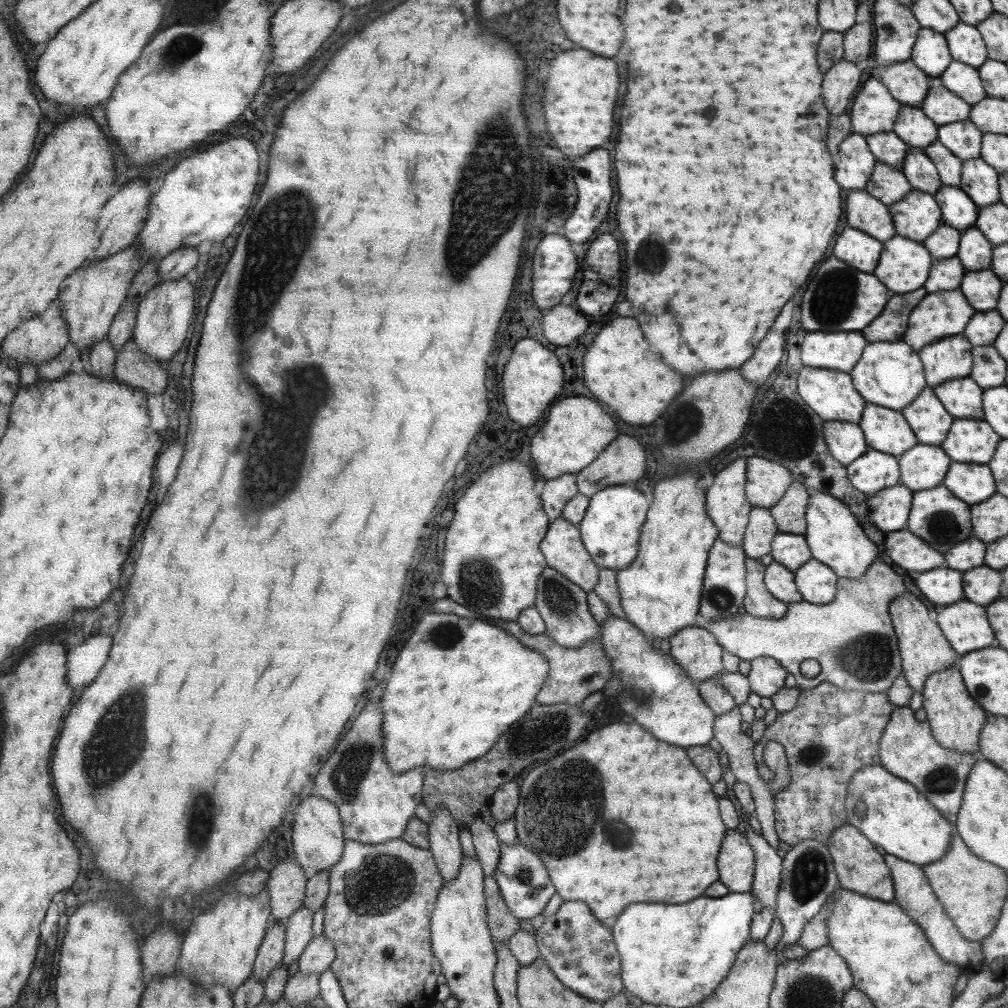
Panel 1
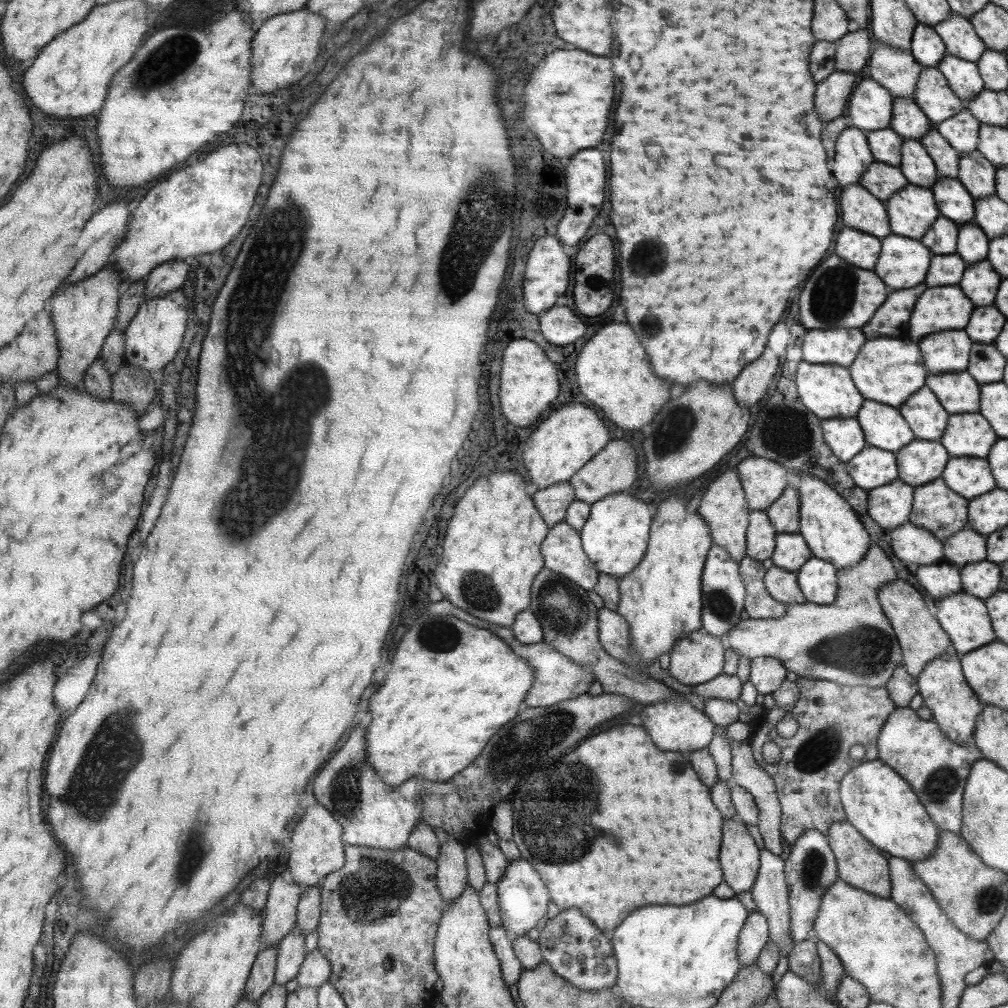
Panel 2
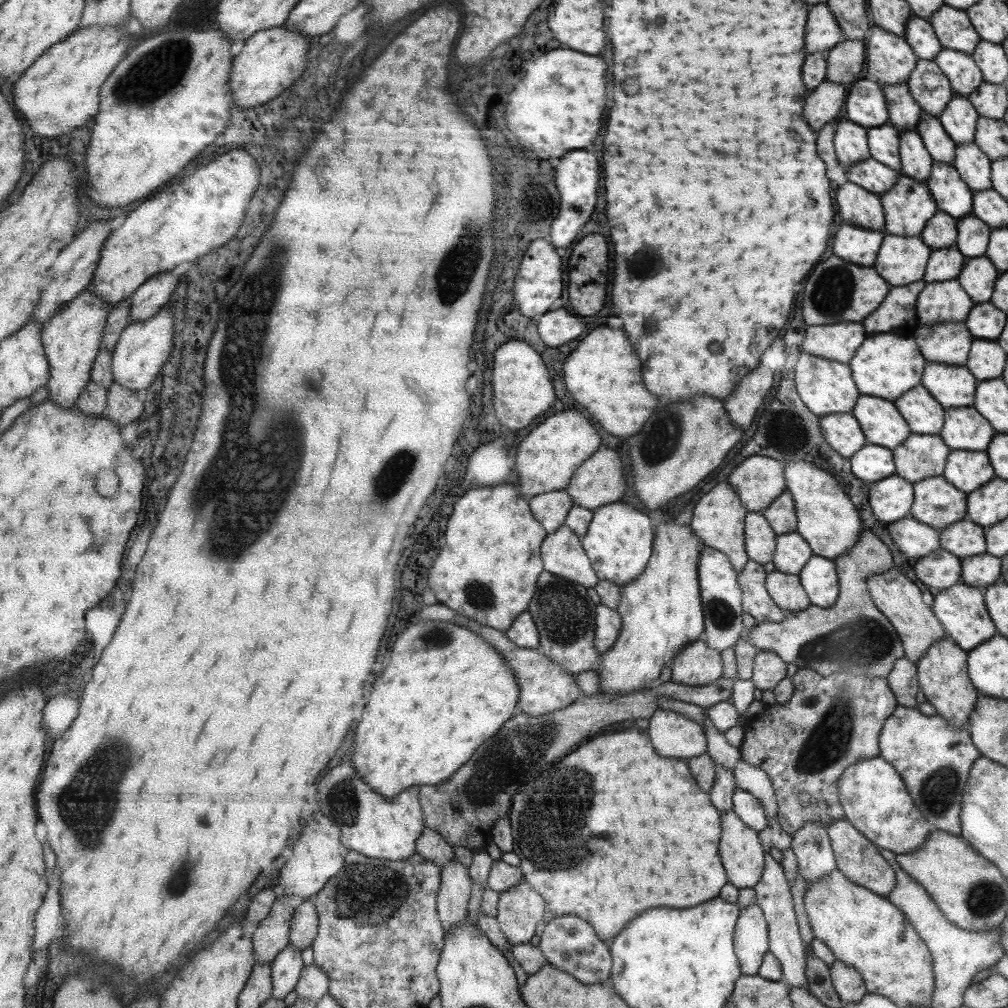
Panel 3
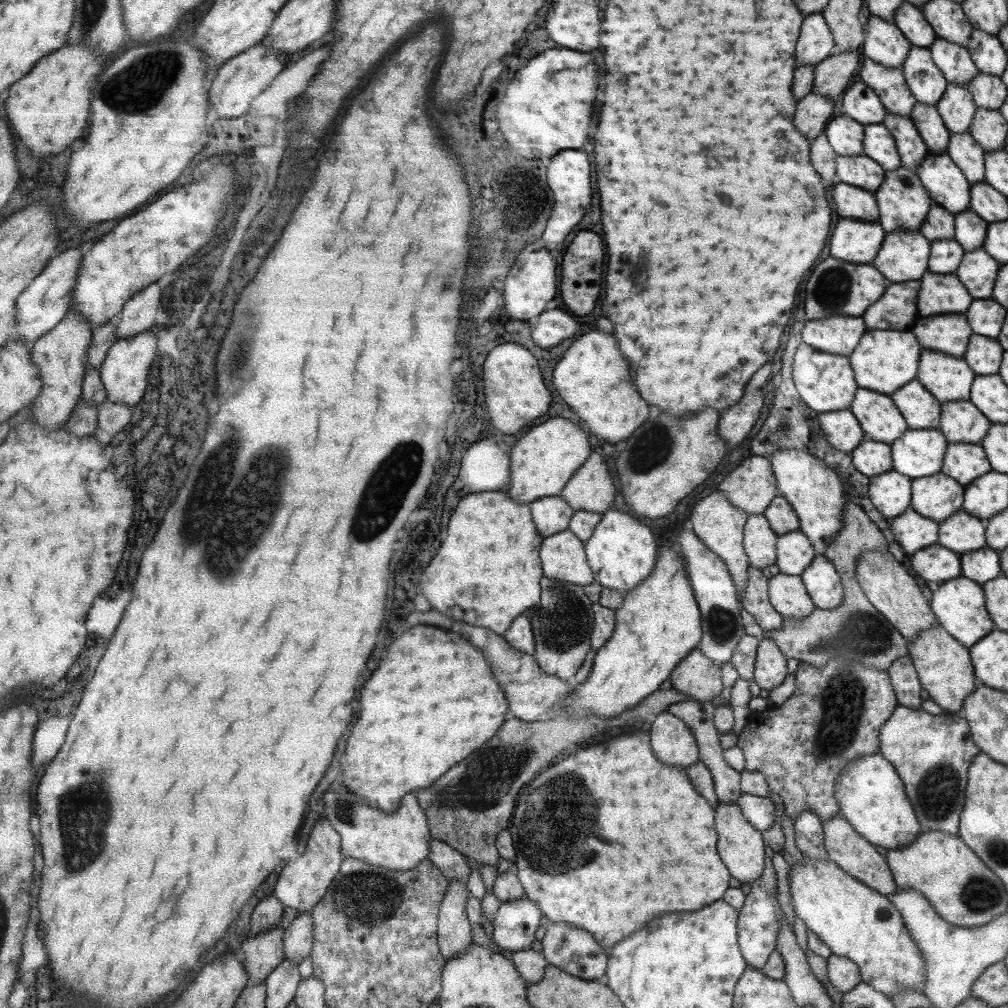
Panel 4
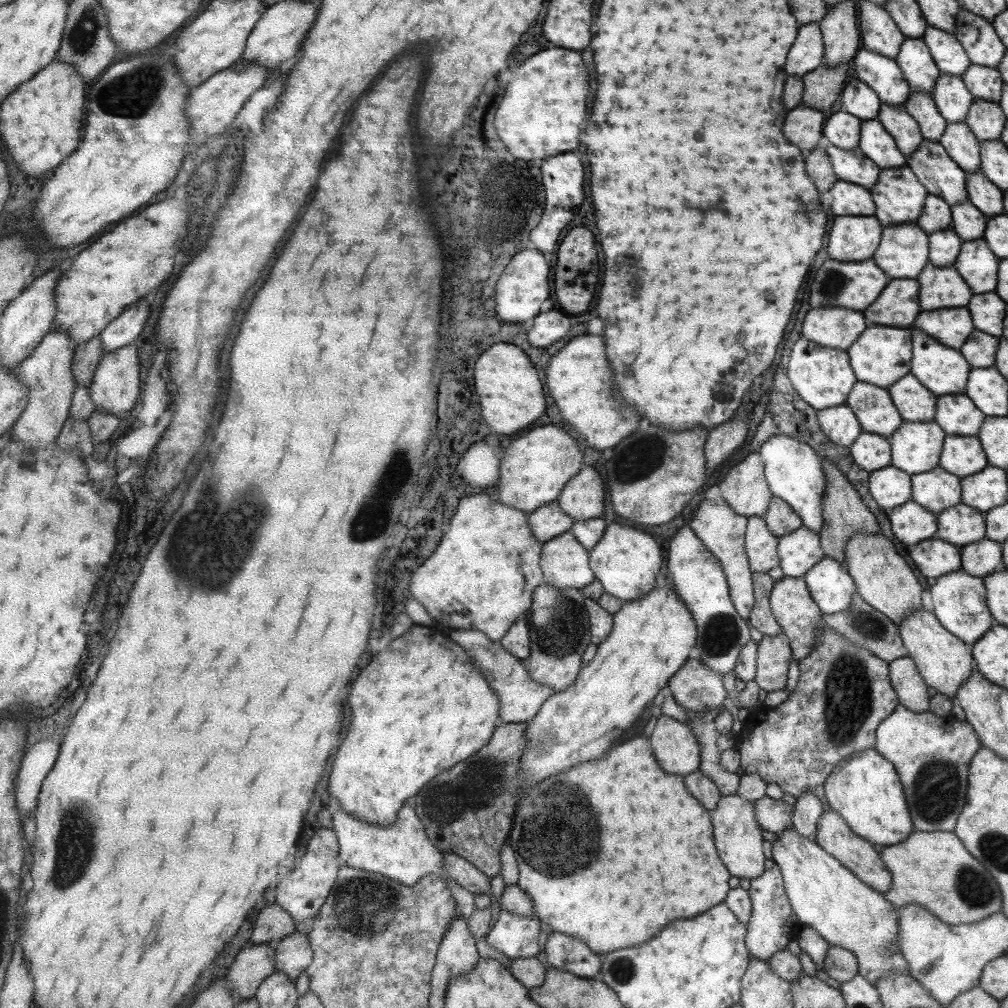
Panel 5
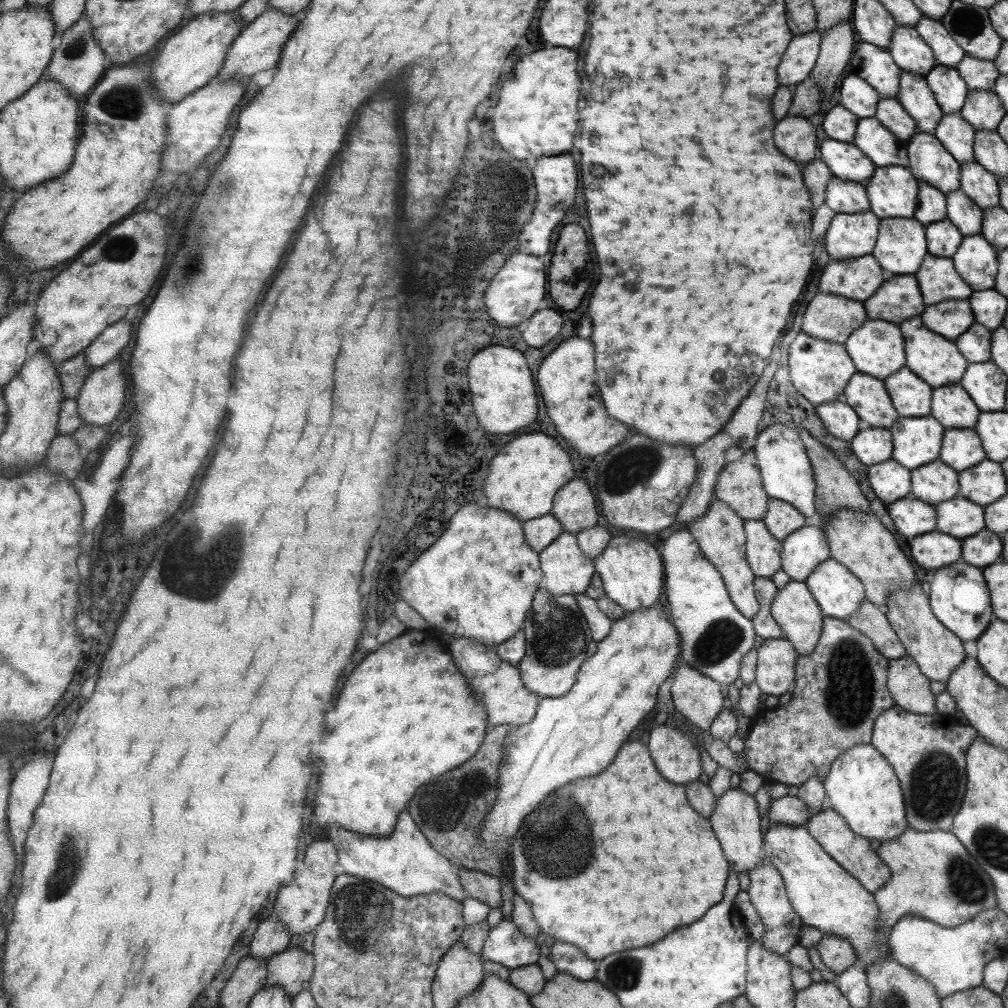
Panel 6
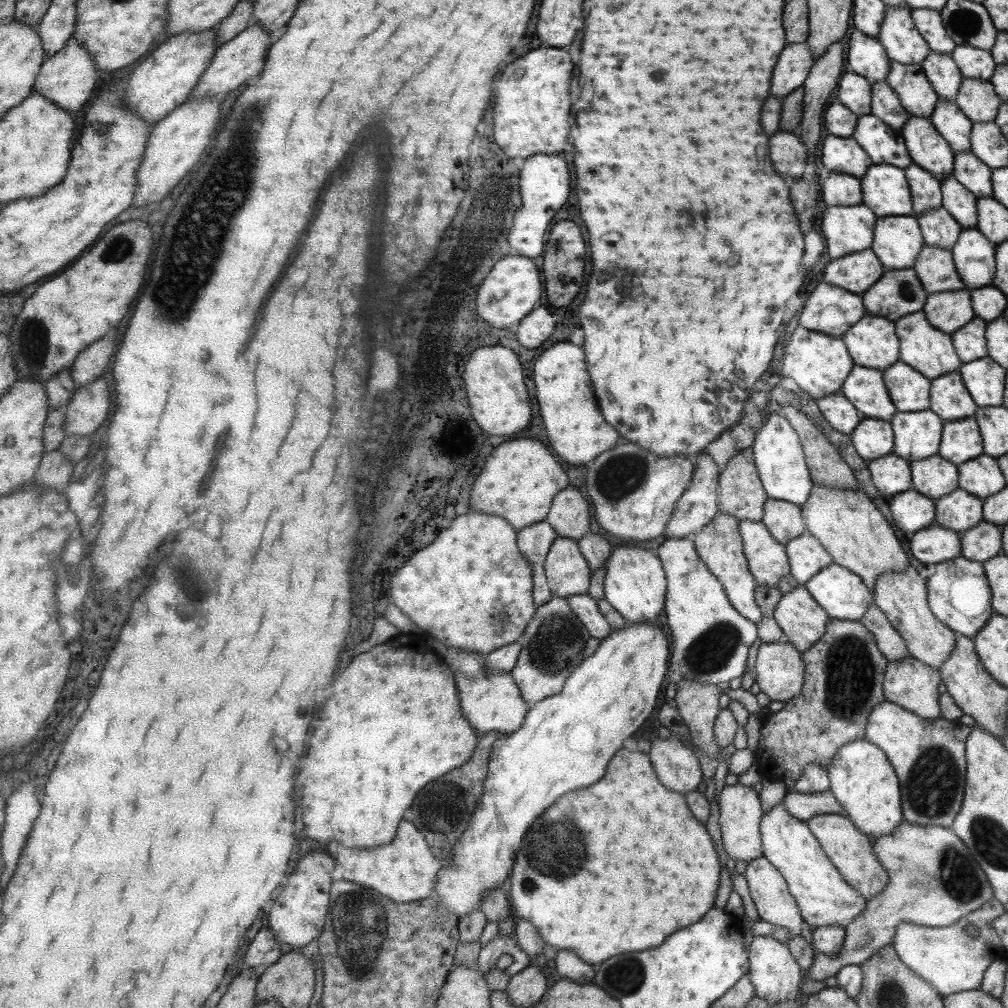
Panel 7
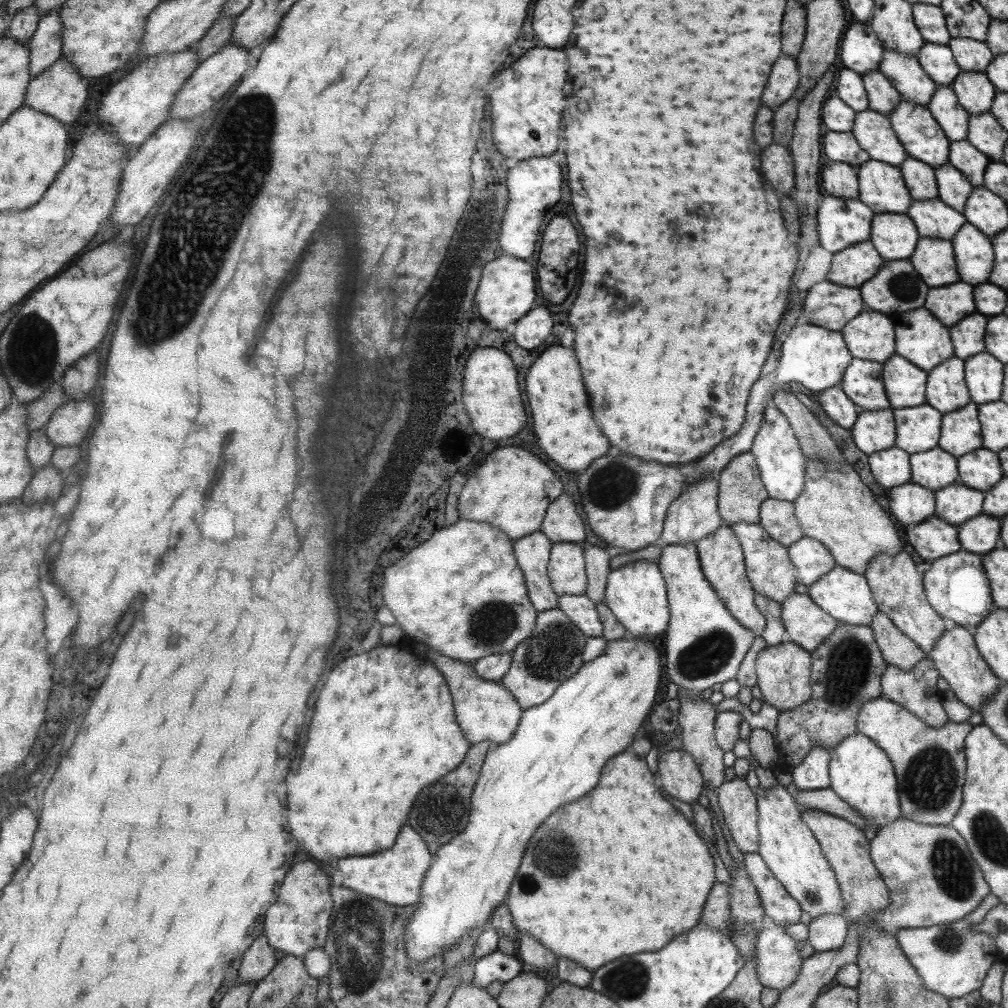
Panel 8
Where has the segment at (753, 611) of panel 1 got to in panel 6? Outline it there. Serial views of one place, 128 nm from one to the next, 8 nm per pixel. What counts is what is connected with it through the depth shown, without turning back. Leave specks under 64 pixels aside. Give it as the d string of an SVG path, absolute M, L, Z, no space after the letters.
M755 577L755 594L760 594L760 610L754 618L756 634L763 639L782 639L783 628L775 622L771 605L779 594L779 589L770 578Z

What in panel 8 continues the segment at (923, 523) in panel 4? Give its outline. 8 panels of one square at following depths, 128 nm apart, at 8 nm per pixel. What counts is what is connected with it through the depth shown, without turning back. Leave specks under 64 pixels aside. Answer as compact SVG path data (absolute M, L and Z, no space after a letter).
M908 483L888 491L890 510L902 524L916 525L935 515L935 491Z

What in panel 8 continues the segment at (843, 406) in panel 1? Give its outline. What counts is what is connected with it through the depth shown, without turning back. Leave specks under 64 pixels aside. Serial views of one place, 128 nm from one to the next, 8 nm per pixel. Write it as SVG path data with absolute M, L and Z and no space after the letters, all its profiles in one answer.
M805 323L793 327L790 335L783 341L781 347L782 356L776 366L770 367L764 378L760 378L751 388L750 400L747 401L747 420L734 437L727 438L726 441L716 445L710 453L705 455L700 463L695 462L687 470L687 484L684 491L688 490L691 484L706 476L718 475L718 473L735 457L746 452L750 452L756 433L760 430L764 411L772 403L774 393L788 382L799 382L802 386L812 390L816 394L826 389L838 387L843 382L844 373L847 372L848 365L854 360L851 351L848 350L847 341L843 338L843 333L825 329L821 326Z

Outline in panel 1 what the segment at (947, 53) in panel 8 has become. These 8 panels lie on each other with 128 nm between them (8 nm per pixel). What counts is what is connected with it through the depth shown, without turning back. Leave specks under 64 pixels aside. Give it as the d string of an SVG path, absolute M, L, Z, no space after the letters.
M971 120L938 126L938 141L964 161L981 158L983 131Z

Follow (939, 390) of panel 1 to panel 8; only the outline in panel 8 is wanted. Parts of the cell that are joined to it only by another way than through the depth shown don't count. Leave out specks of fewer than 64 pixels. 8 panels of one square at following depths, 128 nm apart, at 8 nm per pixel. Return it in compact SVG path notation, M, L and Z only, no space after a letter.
M926 307L912 309L906 313L892 313L890 317L895 323L895 354L908 359L908 362L915 363L929 373L942 361L955 356L951 329L940 322Z

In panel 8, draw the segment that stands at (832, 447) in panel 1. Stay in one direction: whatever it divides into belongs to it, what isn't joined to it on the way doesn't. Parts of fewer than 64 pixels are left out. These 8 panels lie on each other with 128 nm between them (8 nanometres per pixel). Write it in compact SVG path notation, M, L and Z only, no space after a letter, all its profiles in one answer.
M840 386L826 389L819 394L820 396L817 394L818 402L838 426L851 429L859 420L860 413L863 412L862 408L852 402Z

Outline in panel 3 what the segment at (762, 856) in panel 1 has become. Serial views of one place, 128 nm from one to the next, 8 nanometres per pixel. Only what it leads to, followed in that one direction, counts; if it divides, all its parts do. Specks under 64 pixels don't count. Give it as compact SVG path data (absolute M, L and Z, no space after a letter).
M770 853L767 854L767 865L764 866L762 880L754 886L754 890L756 891L756 904L764 911L769 930L769 951L780 961L787 986L808 989L805 944L802 944L802 938L798 932L790 886L786 882L782 866Z

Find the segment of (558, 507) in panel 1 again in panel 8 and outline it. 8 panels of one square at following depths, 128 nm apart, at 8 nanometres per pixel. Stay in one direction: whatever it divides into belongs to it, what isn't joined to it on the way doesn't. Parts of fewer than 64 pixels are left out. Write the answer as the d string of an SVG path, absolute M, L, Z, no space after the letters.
M542 530L515 540L515 558L527 578L531 603L539 612L556 609L559 605L560 596L551 586L548 570L553 544Z

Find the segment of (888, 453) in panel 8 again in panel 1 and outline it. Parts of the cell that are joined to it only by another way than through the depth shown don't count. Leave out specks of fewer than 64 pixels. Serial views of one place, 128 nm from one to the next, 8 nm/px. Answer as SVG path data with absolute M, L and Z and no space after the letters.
M902 484L868 495L869 518L882 532L898 532L910 524L910 502L914 492Z

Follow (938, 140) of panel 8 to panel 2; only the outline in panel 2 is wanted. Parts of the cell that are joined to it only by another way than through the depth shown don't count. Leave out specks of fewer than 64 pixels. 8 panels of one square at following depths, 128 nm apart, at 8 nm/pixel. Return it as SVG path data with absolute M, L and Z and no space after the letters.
M939 175L939 180L936 181L931 190L935 193L935 201L939 205L942 216L952 219L955 223L959 223L960 226L975 220L975 197L959 179Z

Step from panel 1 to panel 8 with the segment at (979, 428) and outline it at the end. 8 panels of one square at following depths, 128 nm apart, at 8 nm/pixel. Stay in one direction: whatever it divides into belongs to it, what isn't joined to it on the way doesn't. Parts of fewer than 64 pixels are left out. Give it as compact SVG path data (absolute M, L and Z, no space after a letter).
M956 356L929 372L927 403L946 414L972 404L966 381L966 362Z

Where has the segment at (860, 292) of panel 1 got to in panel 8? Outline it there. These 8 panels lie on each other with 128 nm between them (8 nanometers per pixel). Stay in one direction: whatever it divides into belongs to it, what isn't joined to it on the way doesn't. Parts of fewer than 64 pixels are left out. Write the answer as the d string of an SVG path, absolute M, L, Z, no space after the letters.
M870 240L834 253L826 280L860 289L886 264Z

